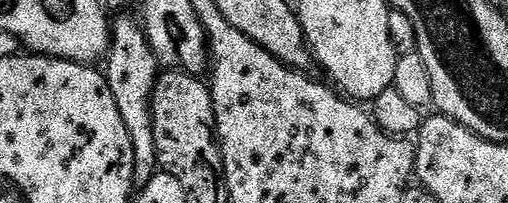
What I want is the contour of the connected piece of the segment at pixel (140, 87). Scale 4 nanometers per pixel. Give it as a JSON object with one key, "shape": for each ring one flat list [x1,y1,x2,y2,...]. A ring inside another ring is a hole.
{"shape":[[131,17,114,18,111,26,111,44,107,46,105,54,106,61,105,76,109,83,109,91,113,91,113,99,117,99,117,111,121,111,121,119,125,119,125,131,129,131,129,139,133,143,135,185,142,187,155,176,159,164,153,139,151,96,161,66,157,55,151,49,149,39,143,34,142,24,136,18,135,21]]}

